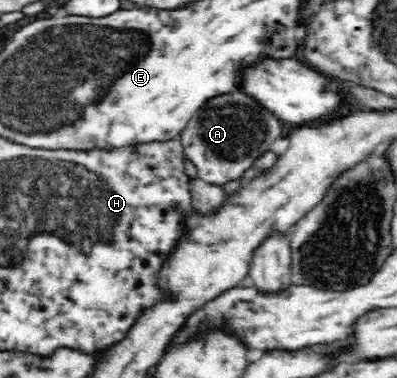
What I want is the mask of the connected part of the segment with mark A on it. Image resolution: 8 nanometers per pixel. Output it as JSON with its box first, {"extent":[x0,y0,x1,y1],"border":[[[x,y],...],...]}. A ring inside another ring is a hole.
{"extent":[179,93,280,185],"border":[[[243,93],[217,95],[203,103],[179,135],[186,158],[197,167],[198,178],[223,185],[240,179],[242,173],[273,143],[279,135],[280,120],[271,111]]]}

